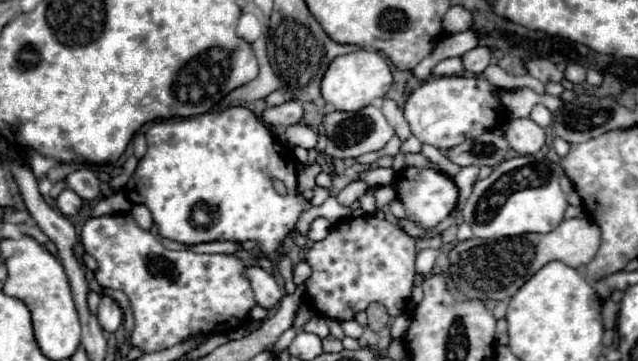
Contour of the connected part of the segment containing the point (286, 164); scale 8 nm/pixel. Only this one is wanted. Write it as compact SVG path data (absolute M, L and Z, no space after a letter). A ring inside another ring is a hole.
M234 106L234 108L228 108L228 110L222 110L222 112L206 112L206 114L200 114L200 116L190 116L190 118L176 118L176 120L164 120L164 122L156 122L148 128L146 132L146 140L148 140L148 152L146 156L138 162L134 174L132 174L132 182L128 182L124 186L124 192L128 196L130 202L134 204L144 204L148 206L148 210L152 212L152 218L154 222L158 224L158 232L160 236L168 238L168 240L176 240L176 242L184 242L184 244L200 244L200 242L214 242L214 240L232 240L232 242L244 242L244 240L256 240L260 244L260 250L262 252L282 252L280 246L282 246L282 240L294 230L296 226L296 220L300 218L300 214L304 210L310 208L310 202L304 200L302 196L296 194L296 158L292 156L292 148L288 146L282 146L268 130L268 126L264 122L260 122L250 110L246 108L240 108L240 106ZM272 180L282 180L288 194L286 196L280 196L274 186L272 186Z

